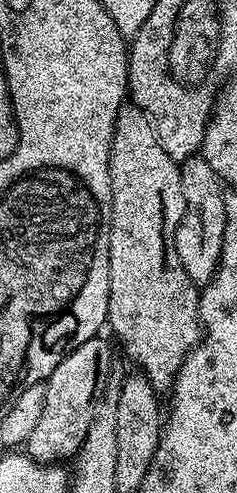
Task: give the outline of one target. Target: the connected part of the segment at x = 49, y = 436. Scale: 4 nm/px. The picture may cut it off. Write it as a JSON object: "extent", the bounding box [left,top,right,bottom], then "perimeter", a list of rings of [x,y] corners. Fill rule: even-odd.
{"extent":[23,337,113,465],"perimeter":[[[98,337],[91,341],[83,341],[83,345],[79,345],[74,351],[66,353],[59,361],[59,365],[55,365],[55,369],[50,373],[49,378],[45,380],[45,396],[43,397],[43,413],[39,416],[39,425],[35,425],[35,429],[31,432],[31,437],[27,437],[27,441],[23,445],[24,454],[28,455],[30,459],[35,460],[42,465],[61,465],[66,461],[64,459],[72,460],[76,456],[78,449],[83,445],[83,437],[87,437],[87,429],[91,429],[91,421],[95,417],[95,409],[101,404],[101,396],[105,394],[106,387],[110,386],[111,379],[109,379],[109,370],[113,367],[113,351],[109,348],[110,340],[104,337]]]}

